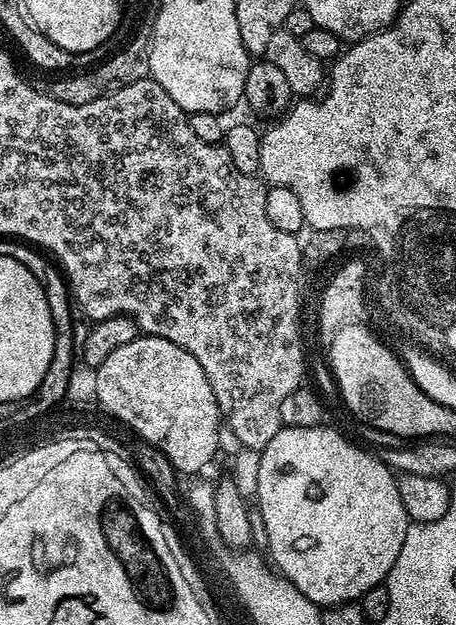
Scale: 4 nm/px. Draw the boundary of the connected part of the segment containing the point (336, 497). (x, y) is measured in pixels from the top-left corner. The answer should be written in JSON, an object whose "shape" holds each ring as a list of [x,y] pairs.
{"shape":[[[328,424],[311,428],[282,426],[271,444],[260,451],[255,506],[261,509],[261,522],[269,541],[268,557],[271,562],[273,557],[272,565],[281,577],[295,584],[318,608],[357,602],[371,592],[371,588],[382,585],[395,560],[399,560],[403,536],[407,536],[411,524],[403,500],[399,500],[398,475],[382,463],[376,453],[360,450]]]}

